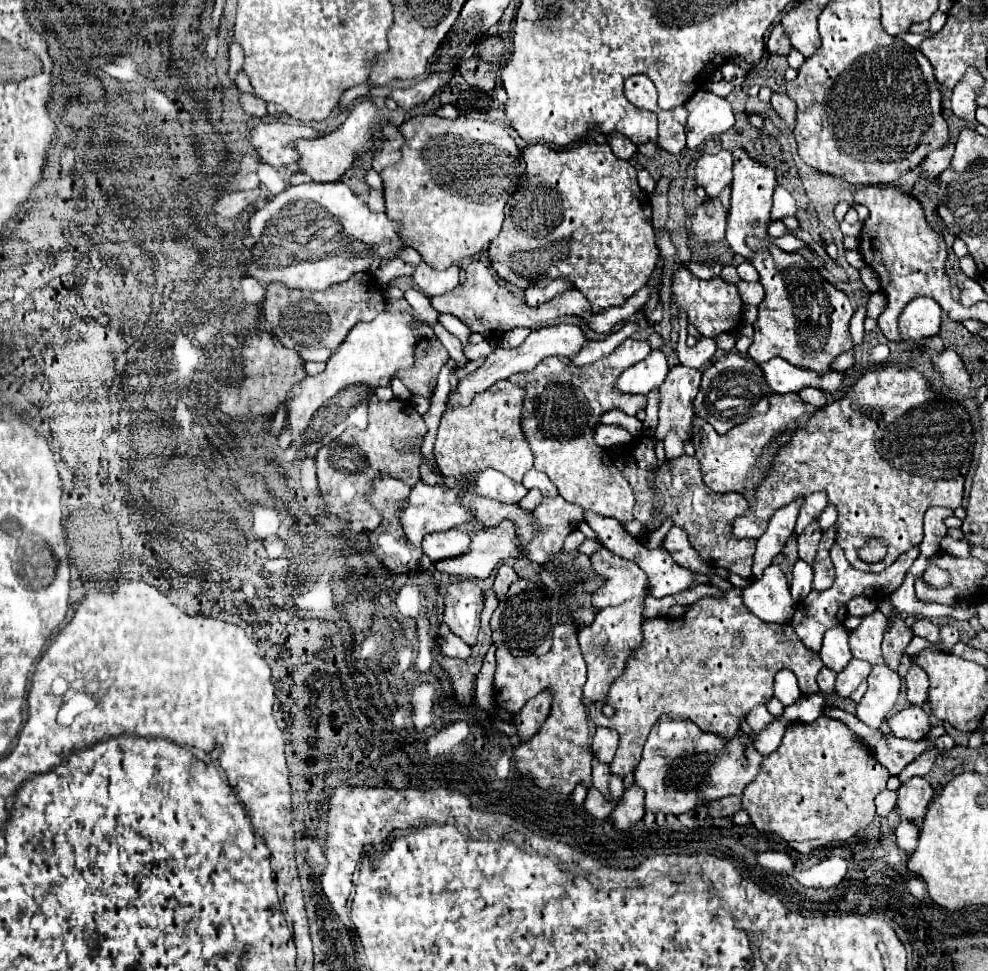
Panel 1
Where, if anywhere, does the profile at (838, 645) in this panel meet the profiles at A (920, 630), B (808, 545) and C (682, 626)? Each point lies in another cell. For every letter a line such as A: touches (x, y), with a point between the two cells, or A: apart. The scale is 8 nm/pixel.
A: apart
B: apart
C: touches (821, 659)

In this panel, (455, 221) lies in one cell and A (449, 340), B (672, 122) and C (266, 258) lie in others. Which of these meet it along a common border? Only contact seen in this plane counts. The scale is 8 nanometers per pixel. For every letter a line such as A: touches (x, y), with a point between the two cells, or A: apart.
A: apart
B: apart
C: touches (399, 226)

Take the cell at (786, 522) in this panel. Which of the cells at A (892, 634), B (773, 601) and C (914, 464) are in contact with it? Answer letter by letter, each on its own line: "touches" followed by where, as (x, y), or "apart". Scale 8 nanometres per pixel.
A: apart
B: touches (763, 572)
C: touches (774, 513)

